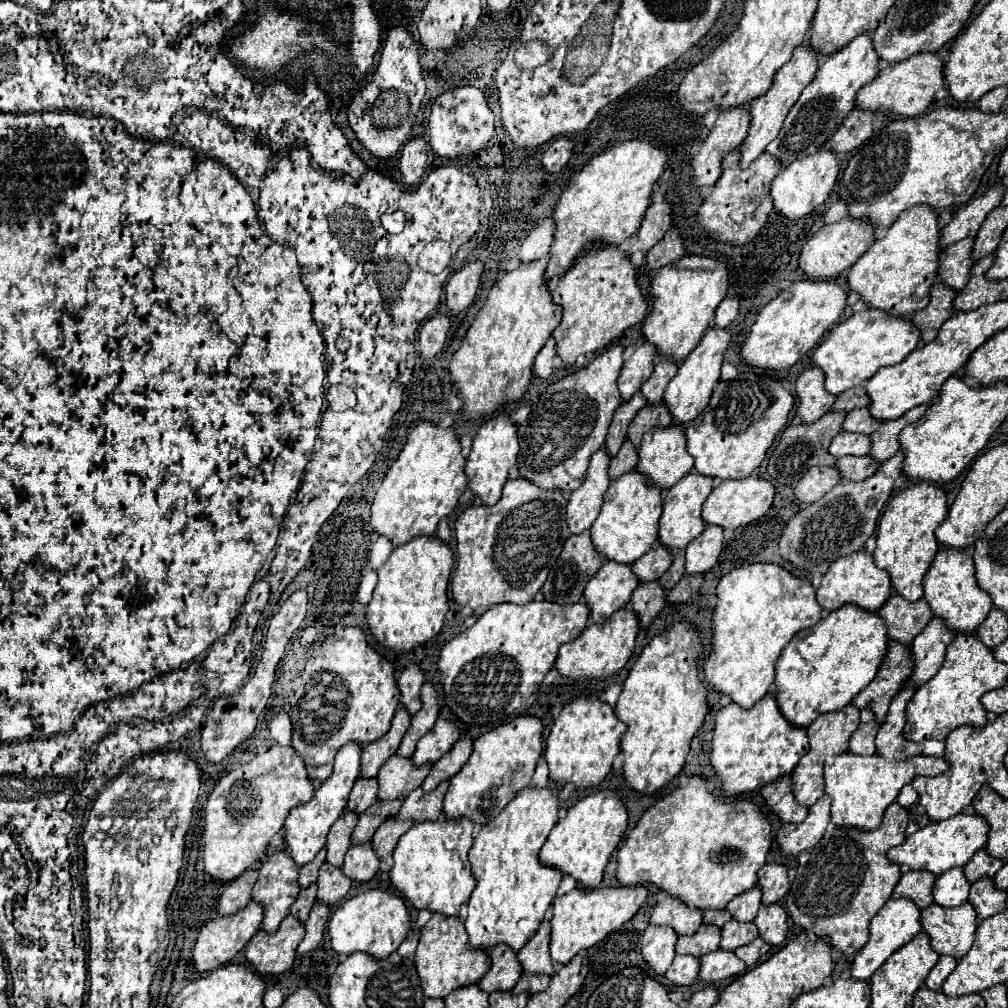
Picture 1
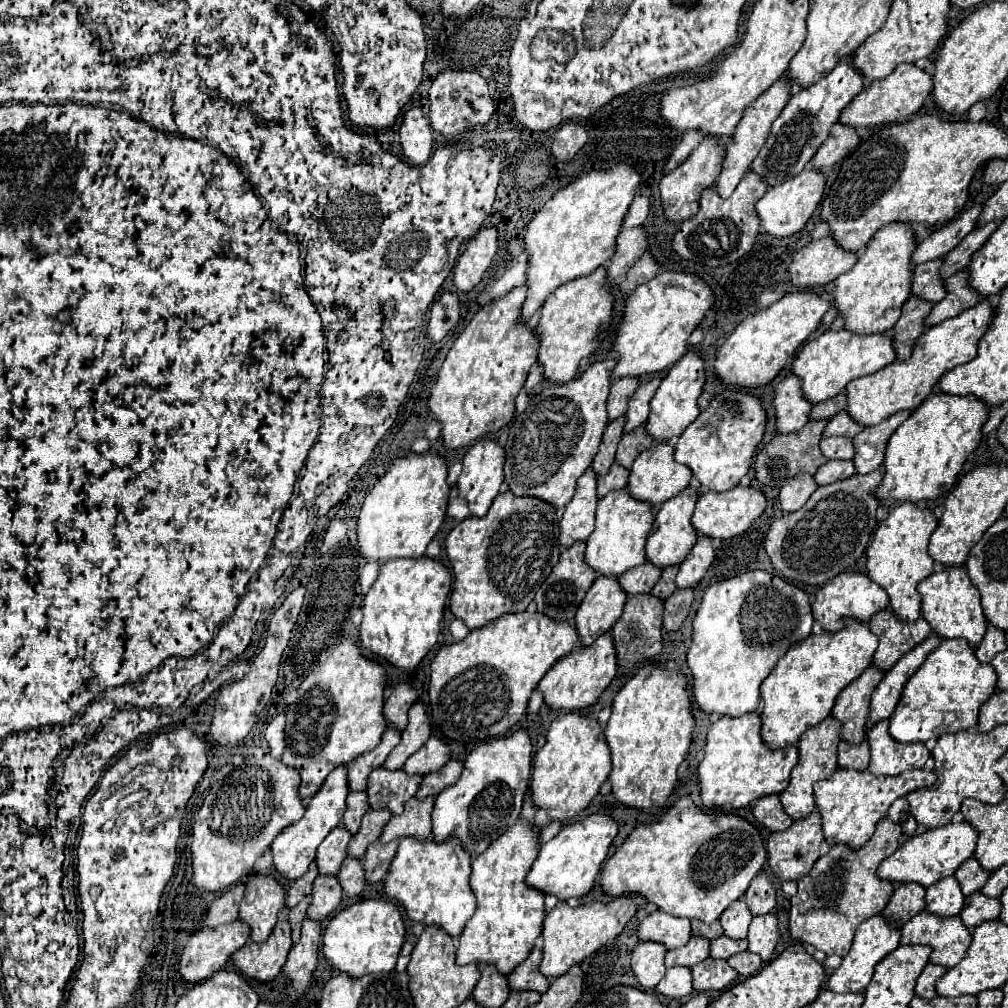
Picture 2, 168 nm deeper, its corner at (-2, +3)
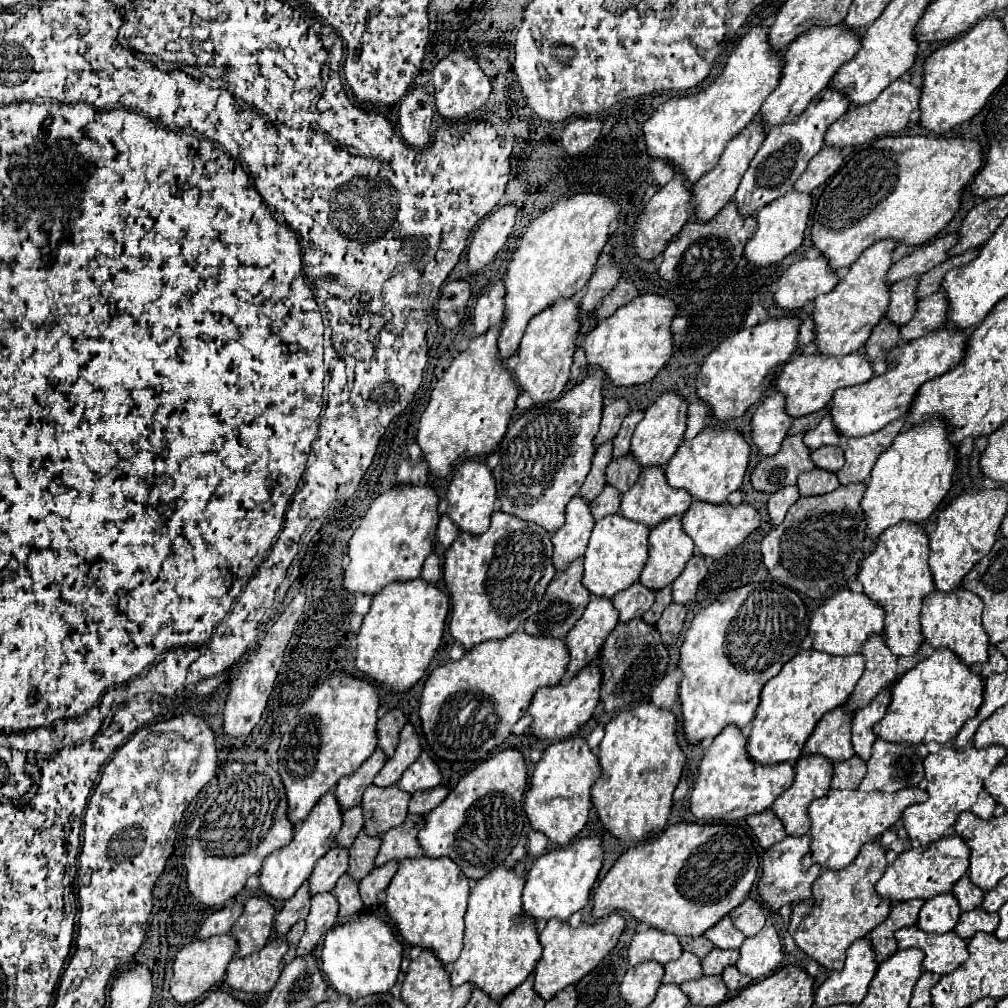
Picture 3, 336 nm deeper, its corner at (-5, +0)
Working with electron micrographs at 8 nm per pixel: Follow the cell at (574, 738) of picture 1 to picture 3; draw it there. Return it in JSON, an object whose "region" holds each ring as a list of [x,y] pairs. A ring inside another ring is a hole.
{"region":[[[574,734],[550,744],[534,766],[530,788],[526,792],[526,814],[530,824],[544,832],[552,844],[566,846],[586,824],[592,808],[592,784],[600,776],[600,760],[588,748],[586,738]]]}

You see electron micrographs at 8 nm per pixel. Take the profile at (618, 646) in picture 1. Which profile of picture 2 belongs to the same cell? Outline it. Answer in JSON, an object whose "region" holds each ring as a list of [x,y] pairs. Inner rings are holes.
{"region":[[[609,633],[595,639],[593,645],[585,649],[575,649],[569,657],[563,657],[553,669],[539,681],[537,691],[543,693],[545,705],[553,711],[581,711],[585,707],[591,707],[597,703],[599,695],[605,691],[605,687],[613,681],[617,673],[617,657],[611,643]]]}

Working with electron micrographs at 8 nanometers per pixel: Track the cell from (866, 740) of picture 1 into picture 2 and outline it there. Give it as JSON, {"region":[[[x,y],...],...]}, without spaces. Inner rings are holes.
{"region":[[[863,741],[859,745],[853,743],[839,743],[839,753],[837,753],[837,765],[841,769],[855,769],[855,771],[865,771],[869,765],[869,743]]]}

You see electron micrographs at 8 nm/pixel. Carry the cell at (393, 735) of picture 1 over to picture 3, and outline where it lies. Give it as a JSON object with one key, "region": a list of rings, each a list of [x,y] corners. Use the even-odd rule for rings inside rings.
{"region":[[[378,748],[356,772],[352,772],[352,774],[338,780],[336,798],[338,798],[340,806],[342,806],[342,810],[348,810],[352,806],[360,804],[360,796],[364,794],[364,788],[368,784],[372,784],[374,776],[380,772],[384,762],[386,762],[386,756]]]}

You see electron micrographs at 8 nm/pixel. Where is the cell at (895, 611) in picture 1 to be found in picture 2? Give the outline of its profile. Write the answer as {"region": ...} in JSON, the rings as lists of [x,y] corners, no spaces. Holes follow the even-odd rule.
{"region":[[[885,609],[869,621],[869,631],[879,639],[873,665],[879,671],[889,671],[907,651],[915,649],[931,635],[931,625],[925,619],[911,623],[899,621],[891,609]]]}

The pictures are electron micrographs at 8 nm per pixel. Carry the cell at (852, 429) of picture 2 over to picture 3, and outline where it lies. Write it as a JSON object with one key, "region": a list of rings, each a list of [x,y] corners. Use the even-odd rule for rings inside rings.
{"region":[[[824,416],[824,420],[814,430],[808,430],[804,436],[804,444],[810,450],[816,450],[826,444],[840,444],[840,440],[842,436],[840,432],[836,432],[836,426],[832,424],[832,416]]]}

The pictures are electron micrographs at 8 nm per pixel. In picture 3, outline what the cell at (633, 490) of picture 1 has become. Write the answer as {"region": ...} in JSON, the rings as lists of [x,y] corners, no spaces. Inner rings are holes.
{"region":[[[620,514],[604,516],[604,520],[598,520],[584,554],[584,586],[596,596],[612,598],[612,594],[634,584],[640,578],[648,558],[648,532],[648,526],[624,520]]]}

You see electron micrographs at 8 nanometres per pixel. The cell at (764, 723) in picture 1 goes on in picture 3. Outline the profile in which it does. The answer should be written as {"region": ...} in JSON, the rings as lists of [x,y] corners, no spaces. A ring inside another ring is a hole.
{"region":[[[724,728],[720,736],[712,740],[700,762],[700,778],[694,784],[690,796],[690,810],[702,822],[730,822],[750,814],[764,812],[772,802],[792,786],[794,766],[788,764],[756,764],[748,760],[744,752],[744,740],[748,736],[740,728]]]}

